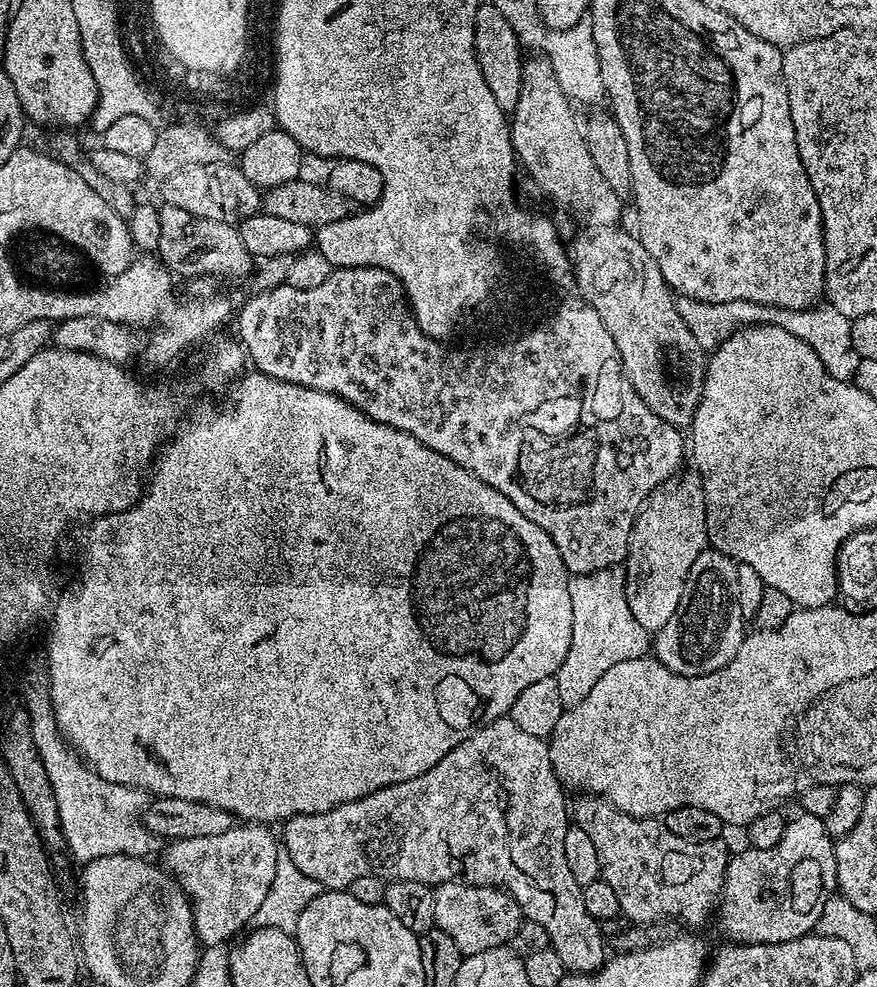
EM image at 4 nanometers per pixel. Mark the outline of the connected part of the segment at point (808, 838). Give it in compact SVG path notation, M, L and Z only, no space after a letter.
M803 814L797 815L797 820L794 818L788 820L788 825L786 826L786 830L784 831L784 837L782 838L782 842L778 842L778 846L774 846L770 850L758 850L757 848L753 848L751 846L745 847L745 852L740 852L731 857L728 862L728 869L726 870L726 874L724 875L724 890L720 893L718 897L718 916L720 912L720 928L722 931L728 935L727 939L729 941L735 942L737 944L781 944L782 942L786 942L787 940L797 940L800 936L807 936L809 933L813 931L819 925L820 919L822 918L822 914L824 913L824 907L826 906L826 902L830 897L834 895L837 891L836 887L836 850L834 847L833 837L829 836L828 831L826 830L826 826L824 825L823 819L818 816L806 816Z

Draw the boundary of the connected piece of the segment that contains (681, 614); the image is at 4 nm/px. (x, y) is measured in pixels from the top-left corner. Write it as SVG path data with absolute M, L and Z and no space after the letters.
M709 546L690 566L674 618L654 636L654 656L678 676L705 676L724 668L734 658L746 635L746 619L735 598L737 561Z

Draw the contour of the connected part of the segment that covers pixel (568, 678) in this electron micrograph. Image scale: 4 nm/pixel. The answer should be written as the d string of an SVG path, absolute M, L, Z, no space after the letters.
M623 567L603 568L590 574L572 576L568 589L572 603L570 650L555 678L565 709L571 710L575 704L582 702L582 698L586 698L586 694L590 694L590 690L594 690L594 682L598 682L610 666L645 655L650 648L650 634L638 626L634 614L630 614Z

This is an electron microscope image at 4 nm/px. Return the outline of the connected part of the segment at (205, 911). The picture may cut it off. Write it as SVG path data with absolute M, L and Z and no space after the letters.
M244 822L226 830L226 834L175 841L173 848L176 849L167 867L176 878L188 872L186 891L191 897L196 939L201 945L224 946L231 936L239 937L252 924L254 914L258 914L258 906L262 906L266 894L270 894L270 882L274 882L274 869L278 866L281 845L277 837L275 840L264 828L267 827L260 822Z

